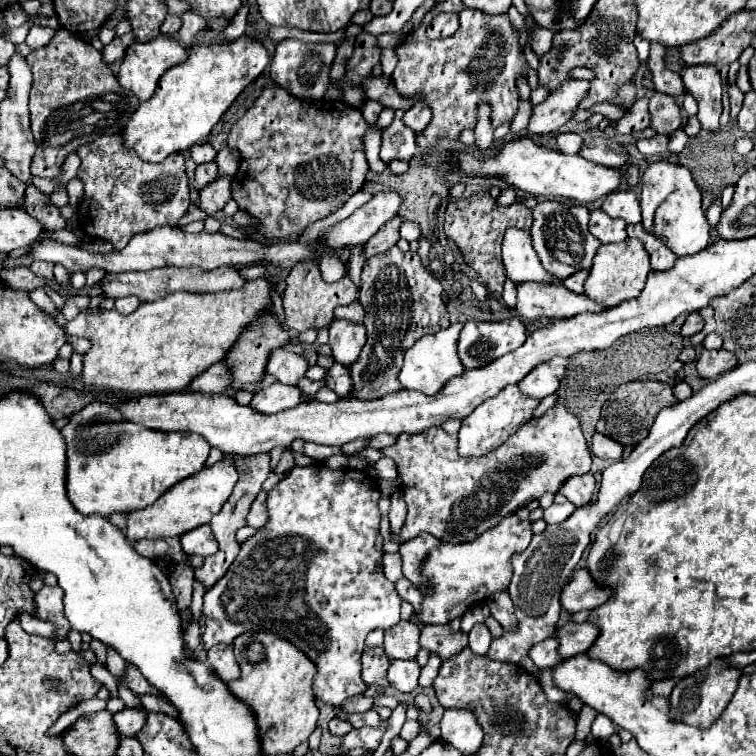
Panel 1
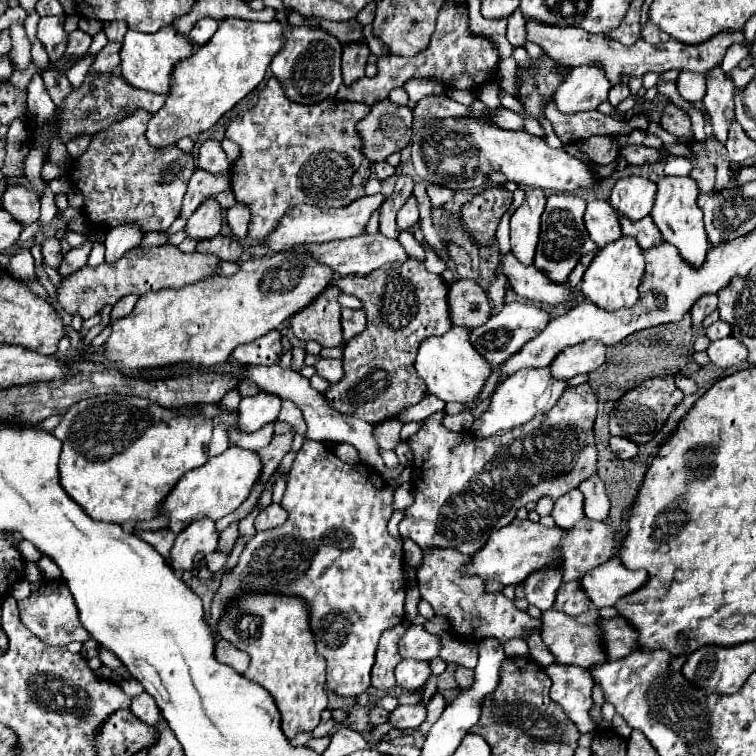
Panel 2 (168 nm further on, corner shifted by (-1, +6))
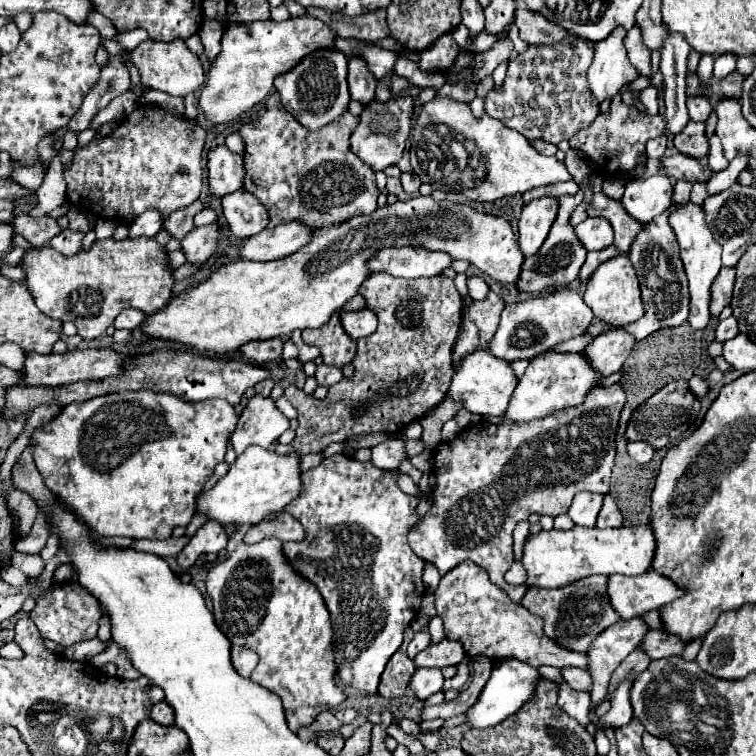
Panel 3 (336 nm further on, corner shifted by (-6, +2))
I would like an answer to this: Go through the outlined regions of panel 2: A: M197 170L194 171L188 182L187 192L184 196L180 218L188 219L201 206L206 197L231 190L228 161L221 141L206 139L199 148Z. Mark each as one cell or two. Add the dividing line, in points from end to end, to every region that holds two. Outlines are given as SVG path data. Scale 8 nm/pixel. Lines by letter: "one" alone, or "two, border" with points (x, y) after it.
A: two, border (197, 168), (200, 167), (214, 174), (228, 173)

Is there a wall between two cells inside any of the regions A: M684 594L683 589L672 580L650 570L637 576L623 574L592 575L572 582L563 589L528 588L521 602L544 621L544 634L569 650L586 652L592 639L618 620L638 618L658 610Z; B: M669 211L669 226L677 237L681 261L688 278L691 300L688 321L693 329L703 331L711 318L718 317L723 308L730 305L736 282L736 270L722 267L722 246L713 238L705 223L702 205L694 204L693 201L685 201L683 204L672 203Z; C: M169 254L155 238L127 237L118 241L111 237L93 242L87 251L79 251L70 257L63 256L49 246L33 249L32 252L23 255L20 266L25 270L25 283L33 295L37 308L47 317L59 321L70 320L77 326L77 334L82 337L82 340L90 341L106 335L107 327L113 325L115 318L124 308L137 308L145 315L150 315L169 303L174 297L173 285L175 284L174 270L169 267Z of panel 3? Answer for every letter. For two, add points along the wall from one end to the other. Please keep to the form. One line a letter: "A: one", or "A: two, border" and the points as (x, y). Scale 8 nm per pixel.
A: two, border (607, 576), (605, 588), (607, 601), (622, 619)
B: two, border (722, 267), (712, 281), (709, 290), (708, 312), (711, 317)
C: one

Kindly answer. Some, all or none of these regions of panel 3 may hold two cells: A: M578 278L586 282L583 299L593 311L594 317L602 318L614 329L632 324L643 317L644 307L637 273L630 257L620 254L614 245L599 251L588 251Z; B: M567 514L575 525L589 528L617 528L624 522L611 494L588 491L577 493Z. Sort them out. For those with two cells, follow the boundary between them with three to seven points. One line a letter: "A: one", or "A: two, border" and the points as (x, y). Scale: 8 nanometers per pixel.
A: two, border (619, 254), (603, 261), (590, 274), (586, 283)
B: two, border (603, 495), (600, 509), (596, 516), (596, 526)

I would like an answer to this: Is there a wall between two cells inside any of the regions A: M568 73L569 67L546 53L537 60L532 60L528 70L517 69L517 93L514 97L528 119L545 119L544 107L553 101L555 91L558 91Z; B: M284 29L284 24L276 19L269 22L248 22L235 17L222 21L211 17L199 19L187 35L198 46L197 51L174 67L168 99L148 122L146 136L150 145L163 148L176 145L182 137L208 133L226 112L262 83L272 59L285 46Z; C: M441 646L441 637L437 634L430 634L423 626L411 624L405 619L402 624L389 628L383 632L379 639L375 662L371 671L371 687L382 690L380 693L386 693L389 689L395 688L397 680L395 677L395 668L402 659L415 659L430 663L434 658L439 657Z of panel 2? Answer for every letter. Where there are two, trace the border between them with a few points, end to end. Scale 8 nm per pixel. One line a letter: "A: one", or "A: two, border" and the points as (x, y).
A: one
B: two, border (219, 21), (218, 27), (207, 41), (198, 47)
C: two, border (411, 624), (397, 644), (399, 655), (402, 658)

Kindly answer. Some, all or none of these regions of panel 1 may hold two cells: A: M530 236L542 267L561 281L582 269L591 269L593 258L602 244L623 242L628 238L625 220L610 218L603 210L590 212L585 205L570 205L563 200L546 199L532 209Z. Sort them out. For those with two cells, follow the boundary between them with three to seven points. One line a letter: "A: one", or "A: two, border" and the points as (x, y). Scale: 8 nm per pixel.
A: two, border (590, 212), (587, 224), (588, 231), (602, 243)

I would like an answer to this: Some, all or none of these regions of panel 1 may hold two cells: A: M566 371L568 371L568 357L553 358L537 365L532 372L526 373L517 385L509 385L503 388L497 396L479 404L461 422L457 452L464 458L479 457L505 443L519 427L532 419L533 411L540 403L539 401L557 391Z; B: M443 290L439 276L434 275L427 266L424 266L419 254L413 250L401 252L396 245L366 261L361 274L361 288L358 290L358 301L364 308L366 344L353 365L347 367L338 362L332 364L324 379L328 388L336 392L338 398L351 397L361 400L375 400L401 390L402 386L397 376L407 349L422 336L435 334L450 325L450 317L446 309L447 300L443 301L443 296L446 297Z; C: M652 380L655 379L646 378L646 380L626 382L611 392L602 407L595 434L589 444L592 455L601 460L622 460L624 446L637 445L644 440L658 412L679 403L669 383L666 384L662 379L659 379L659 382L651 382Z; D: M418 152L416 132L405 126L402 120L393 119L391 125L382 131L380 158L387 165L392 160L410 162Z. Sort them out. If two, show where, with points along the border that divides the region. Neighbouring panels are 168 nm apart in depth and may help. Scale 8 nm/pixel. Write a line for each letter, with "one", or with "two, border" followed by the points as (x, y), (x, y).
A: two, border (516, 386), (525, 395), (539, 400)
B: two, border (348, 366), (349, 375), (353, 382), (350, 396)
C: two, border (596, 431), (610, 437), (623, 446)
D: one

